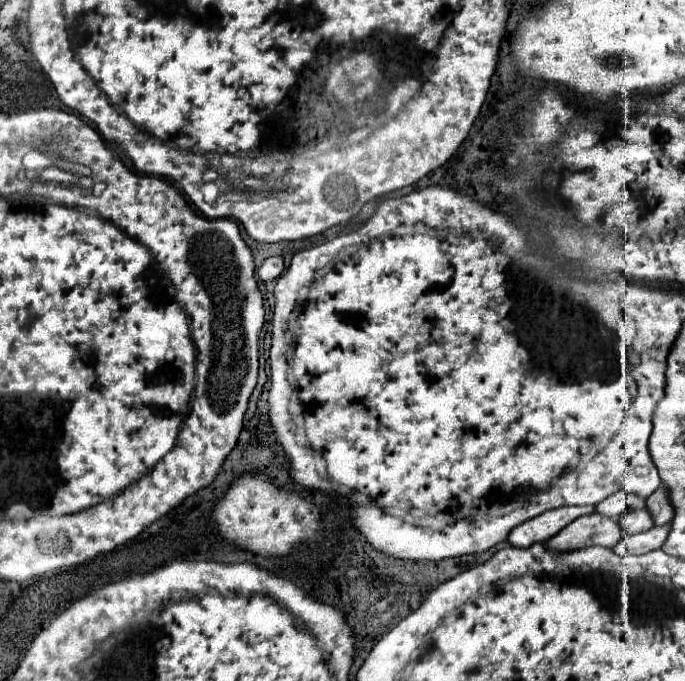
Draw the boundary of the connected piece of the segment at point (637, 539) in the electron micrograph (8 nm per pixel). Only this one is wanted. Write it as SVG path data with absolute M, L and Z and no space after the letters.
M669 524L653 526L651 530L635 536L625 536L613 550L619 556L631 556L631 554L647 554L651 550L657 550L663 546L665 538L669 534Z

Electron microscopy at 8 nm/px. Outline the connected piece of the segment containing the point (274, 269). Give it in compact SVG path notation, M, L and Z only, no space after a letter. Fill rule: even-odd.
M271 256L271 258L267 258L267 260L263 262L263 266L259 268L259 278L261 278L263 282L273 280L273 278L279 278L281 272L283 272L283 268L285 268L283 258L281 258L281 256Z

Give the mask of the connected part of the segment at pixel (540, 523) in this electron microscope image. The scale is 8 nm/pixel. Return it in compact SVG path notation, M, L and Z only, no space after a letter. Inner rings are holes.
M567 506L567 508L547 510L545 514L531 518L521 526L513 528L509 534L509 542L517 548L527 548L535 542L547 542L551 536L561 532L575 518L593 514L593 512L595 512L593 506Z

